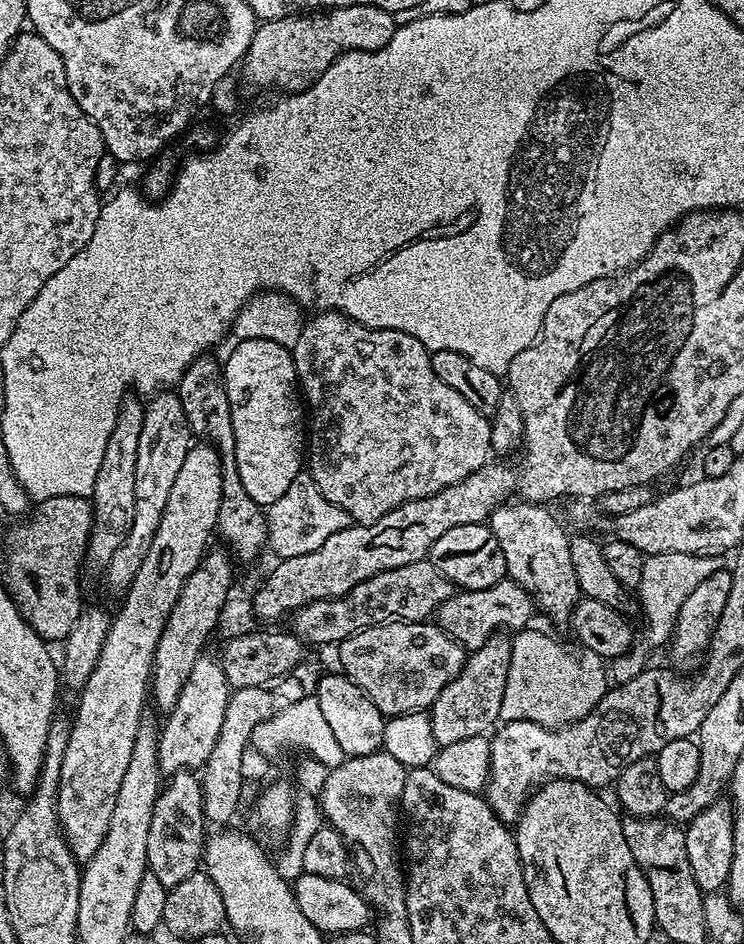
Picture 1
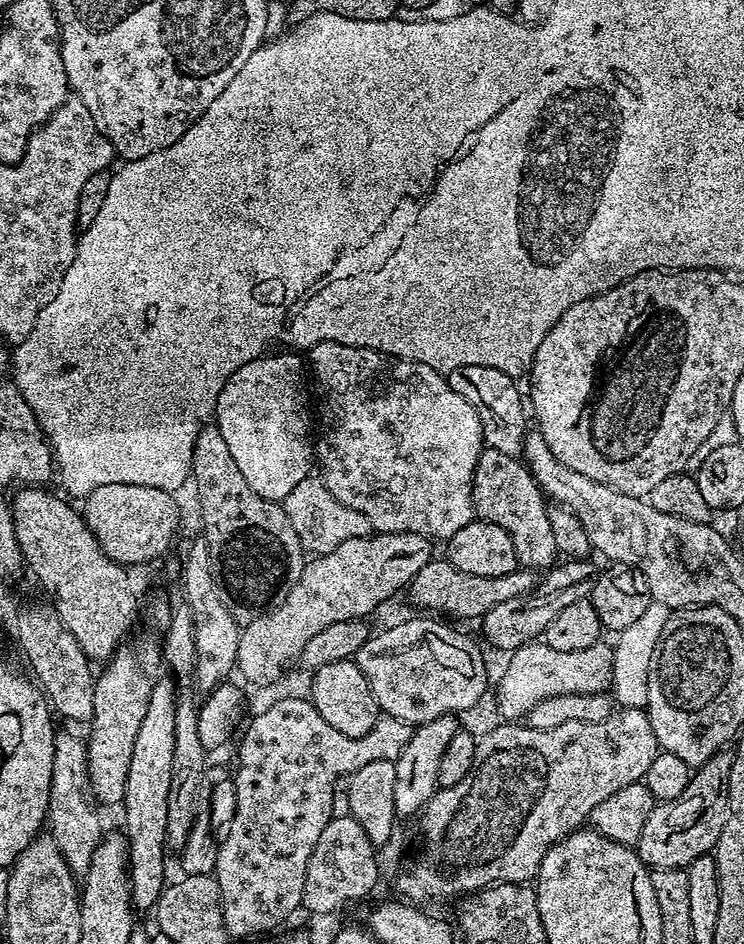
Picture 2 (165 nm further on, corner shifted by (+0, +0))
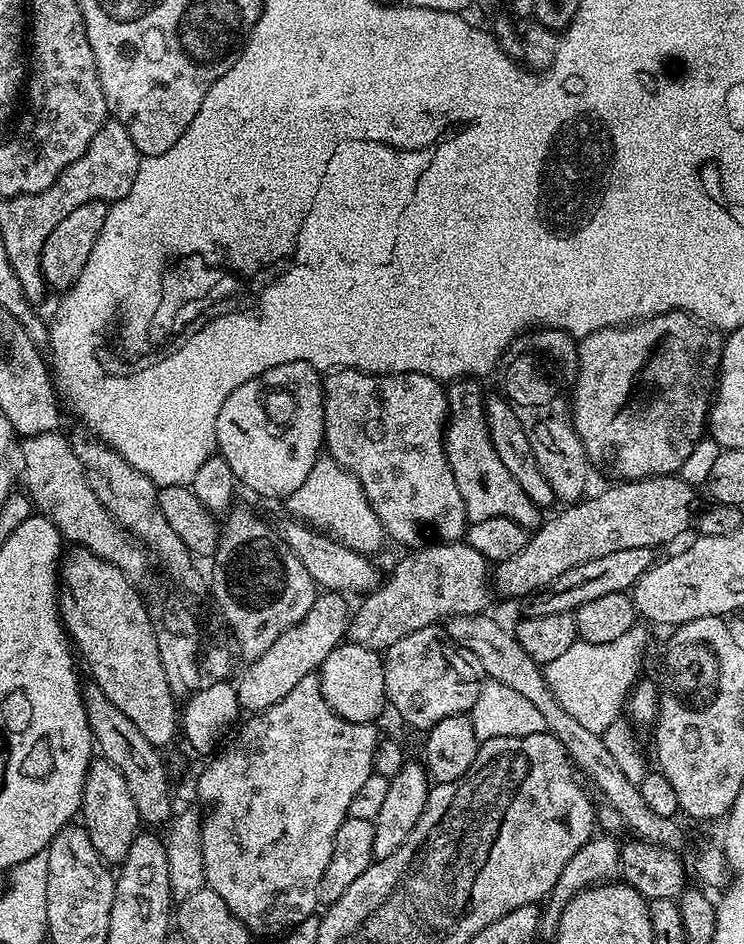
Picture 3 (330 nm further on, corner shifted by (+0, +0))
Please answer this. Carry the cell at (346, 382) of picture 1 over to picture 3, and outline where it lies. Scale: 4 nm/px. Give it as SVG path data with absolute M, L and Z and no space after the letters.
M338 368L329 371L323 377L322 383L324 386L324 448L337 466L347 470L354 478L358 478L374 514L378 514L387 539L405 544L405 549L408 550L415 550L425 544L459 541L466 532L466 517L462 494L458 494L458 486L454 486L454 474L450 470L444 453L444 429L448 423L448 393L445 385L432 376L417 372L387 372L385 376L377 376L371 372L359 372L353 368Z

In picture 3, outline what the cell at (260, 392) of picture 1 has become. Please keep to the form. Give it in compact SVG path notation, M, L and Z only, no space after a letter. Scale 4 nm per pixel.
M286 362L258 374L254 378L250 378L250 382L242 382L242 386L238 386L238 390L234 390L230 394L230 398L226 398L226 402L222 402L222 410L218 410L216 447L218 455L226 458L226 462L230 462L230 470L234 470L237 481L243 487L245 484L250 491L257 492L258 495L265 496L268 500L283 501L290 494L294 494L294 490L298 490L298 486L302 486L302 482L306 482L310 470L314 470L314 462L321 455L324 448L324 386L321 373L306 362Z

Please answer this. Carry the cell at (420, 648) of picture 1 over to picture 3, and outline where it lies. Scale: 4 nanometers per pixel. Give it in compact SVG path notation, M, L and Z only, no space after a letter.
M433 626L414 630L414 634L406 634L402 642L394 642L394 646L387 648L382 659L388 695L387 703L391 711L393 708L410 727L427 730L442 722L442 718L471 713L482 683L480 663L478 658L474 658L474 654L470 654L470 650L455 644L443 627Z

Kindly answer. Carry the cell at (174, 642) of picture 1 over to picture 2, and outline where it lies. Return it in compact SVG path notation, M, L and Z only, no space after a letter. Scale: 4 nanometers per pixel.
M157 679L150 690L150 702L146 702L146 715L138 726L138 738L134 738L134 751L130 753L130 770L126 774L126 790L122 801L124 824L128 827L126 839L129 844L128 875L132 882L132 902L137 909L155 909L161 892L166 887L164 880L164 852L166 853L166 802L170 802L170 774L174 774L174 712L178 685L175 679Z

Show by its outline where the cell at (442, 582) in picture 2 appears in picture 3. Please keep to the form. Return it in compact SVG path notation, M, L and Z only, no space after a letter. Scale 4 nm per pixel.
M673 474L670 476L650 476L643 480L635 482L616 482L613 488L608 488L605 492L600 492L597 496L589 495L587 498L581 499L579 502L572 502L567 505L565 512L560 512L557 516L552 516L543 521L540 527L535 529L529 535L526 546L522 546L522 550L518 550L518 554L514 554L514 558L509 560L501 560L495 565L494 571L491 573L490 580L496 588L504 596L528 596L539 593L541 590L547 589L549 586L555 584L556 580L562 575L566 574L566 570L570 570L574 566L578 566L582 562L590 562L590 558L603 558L605 554L614 554L614 550L634 550L635 548L651 548L653 550L659 549L659 544L668 544L675 536L680 536L688 527L693 527L694 512L692 516L692 507L696 504L697 489L693 485L688 484L685 480L680 479L679 475Z

